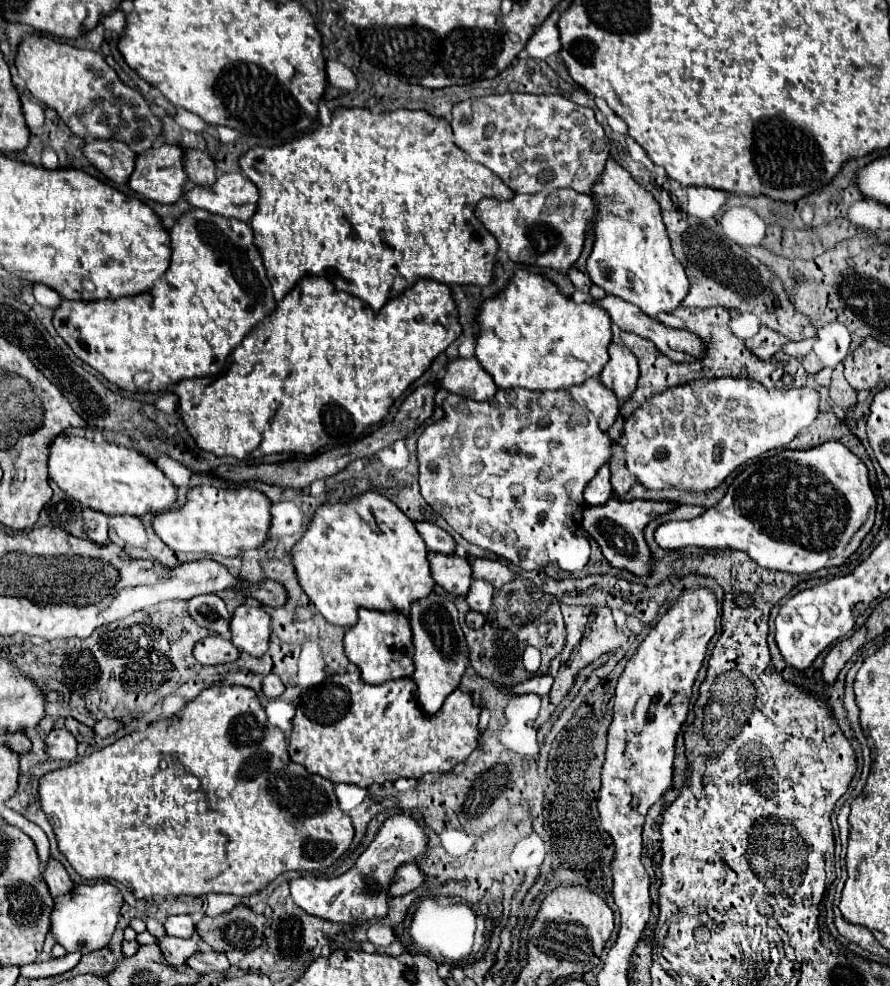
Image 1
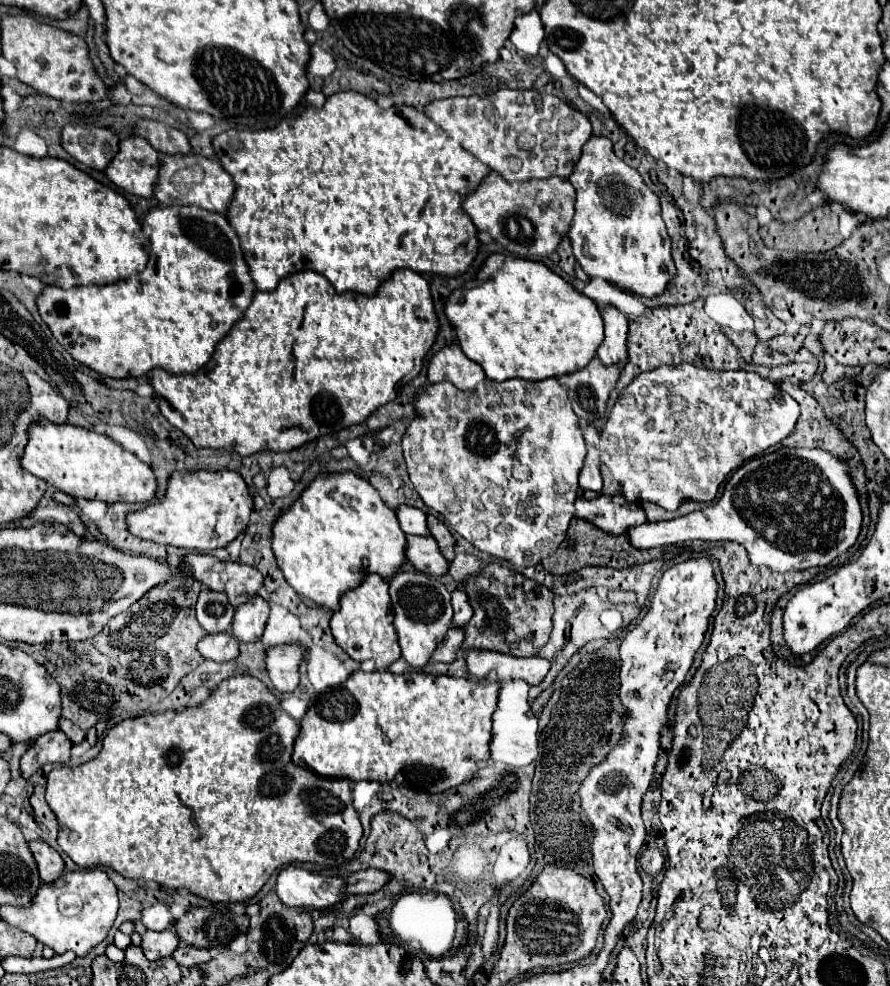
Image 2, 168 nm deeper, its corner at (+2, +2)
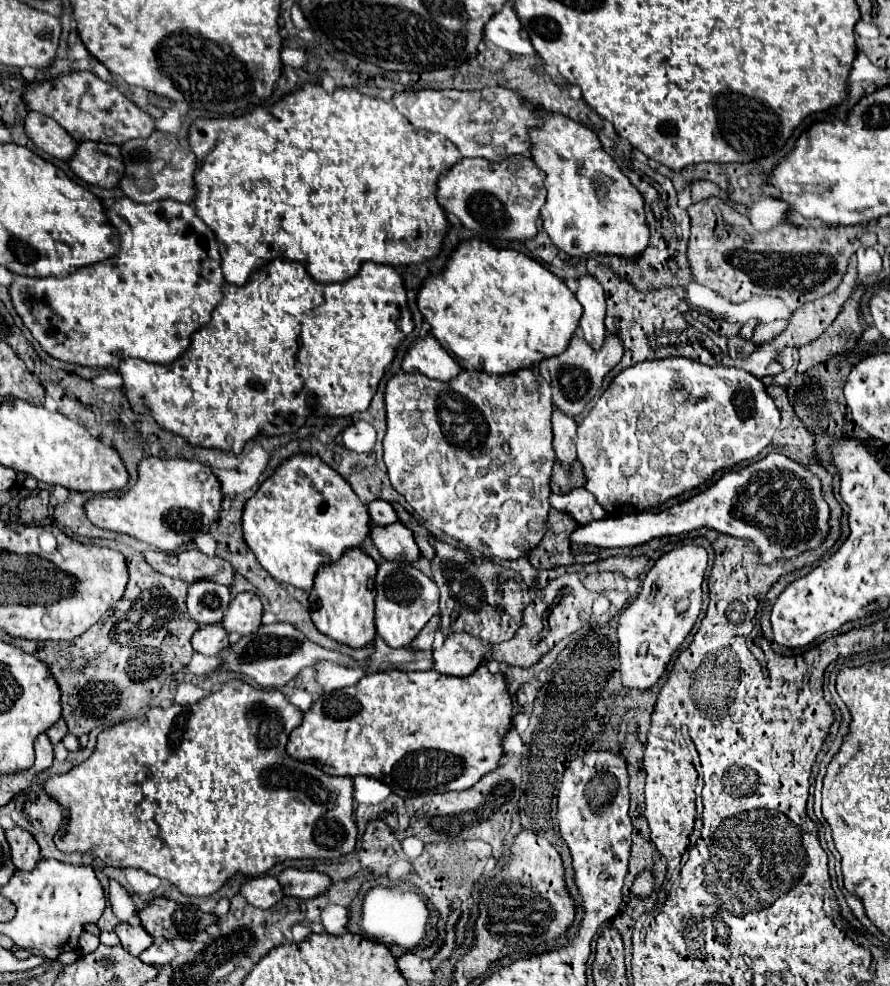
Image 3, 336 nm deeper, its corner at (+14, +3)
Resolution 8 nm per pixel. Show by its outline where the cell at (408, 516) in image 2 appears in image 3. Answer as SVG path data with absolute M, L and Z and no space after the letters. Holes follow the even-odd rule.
M374 500L374 502L370 502L368 512L370 512L374 524L378 524L378 526L386 526L386 524L398 522L396 510L394 510L392 504L386 502L386 500Z

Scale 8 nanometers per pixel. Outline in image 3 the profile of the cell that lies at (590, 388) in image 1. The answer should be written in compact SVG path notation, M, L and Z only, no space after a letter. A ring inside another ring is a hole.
M578 334L570 340L568 350L560 356L554 356L552 360L544 360L546 364L546 372L550 374L550 386L552 386L552 400L554 406L568 414L568 416L578 416L586 404L596 396L596 392L602 386L604 376L620 362L624 354L624 348L620 344L620 340L616 340L616 336L608 334L604 340L604 346L600 348L600 352L594 352L592 348L588 348L586 340L580 338Z

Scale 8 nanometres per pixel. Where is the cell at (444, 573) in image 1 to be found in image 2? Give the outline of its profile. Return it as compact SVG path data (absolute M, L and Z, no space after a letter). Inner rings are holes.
M406 535L406 559L416 567L416 571L430 575L442 575L448 571L448 561L442 557L434 537Z

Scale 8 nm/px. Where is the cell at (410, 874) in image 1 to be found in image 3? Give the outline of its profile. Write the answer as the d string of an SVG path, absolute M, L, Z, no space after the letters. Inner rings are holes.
M296 868L284 870L278 876L278 880L280 884L284 884L284 892L288 892L290 896L302 898L302 900L314 900L332 886L330 876L322 872L304 872Z

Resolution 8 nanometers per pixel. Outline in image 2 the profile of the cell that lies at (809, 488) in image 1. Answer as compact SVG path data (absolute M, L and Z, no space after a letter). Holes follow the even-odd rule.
M780 447L742 465L728 479L722 497L714 505L708 505L704 509L692 511L688 515L670 521L636 525L628 529L626 535L636 549L652 549L696 539L736 541L748 549L750 561L754 565L766 565L772 571L790 571L790 569L810 569L818 565L828 565L832 559L846 553L856 543L860 527L862 527L862 511L856 489L848 475L848 465L822 449Z

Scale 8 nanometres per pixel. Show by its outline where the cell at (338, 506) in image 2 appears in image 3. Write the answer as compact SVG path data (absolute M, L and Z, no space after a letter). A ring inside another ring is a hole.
M296 454L288 458L272 478L268 478L258 492L246 502L244 516L242 516L244 540L248 548L256 554L260 566L278 582L292 584L300 590L312 590L316 572L326 566L334 564L342 558L346 550L362 548L364 540L372 534L372 518L368 514L368 506L356 496L350 484L332 470L326 462L318 456Z

